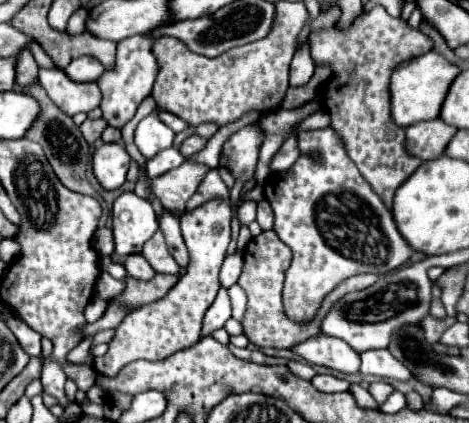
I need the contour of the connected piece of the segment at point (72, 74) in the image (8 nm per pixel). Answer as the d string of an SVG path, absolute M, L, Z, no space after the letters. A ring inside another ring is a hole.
M81 56L81 58L75 58L67 68L65 68L65 74L73 80L73 82L95 82L101 72L103 72L103 64L97 62L97 58L93 56Z

